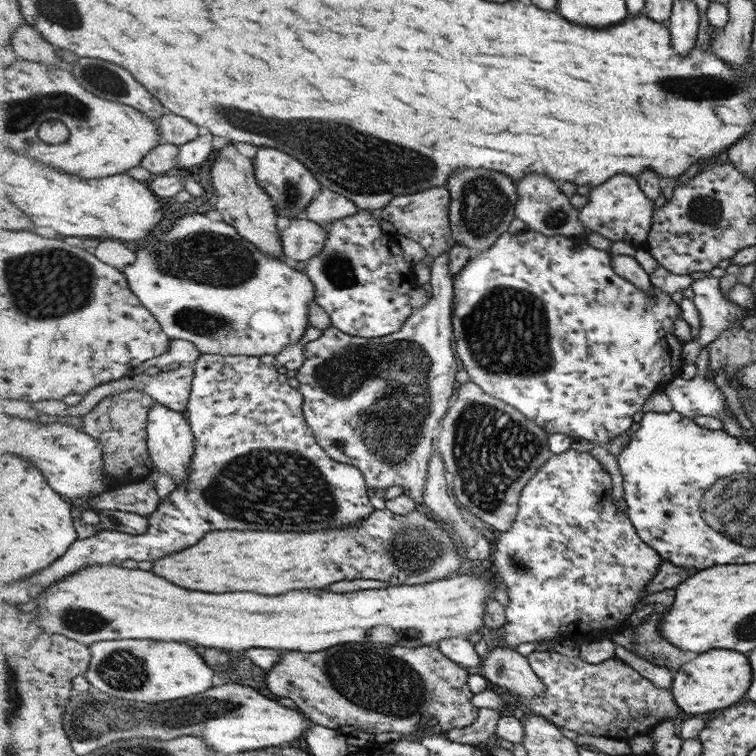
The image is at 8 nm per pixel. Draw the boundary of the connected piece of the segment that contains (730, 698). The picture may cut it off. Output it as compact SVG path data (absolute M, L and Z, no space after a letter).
M710 649L700 653L673 675L672 693L681 710L704 715L728 709L747 694L753 682L753 668L747 653L730 649Z

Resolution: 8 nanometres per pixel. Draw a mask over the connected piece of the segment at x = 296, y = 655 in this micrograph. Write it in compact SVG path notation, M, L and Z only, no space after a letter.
M366 642L344 643L311 653L283 651L282 660L266 672L266 682L268 690L293 700L313 724L339 730L347 736L358 731L374 735L399 732L404 737L433 730L445 733L474 724L479 711L471 703L475 694L468 688L468 672L433 645L404 647Z

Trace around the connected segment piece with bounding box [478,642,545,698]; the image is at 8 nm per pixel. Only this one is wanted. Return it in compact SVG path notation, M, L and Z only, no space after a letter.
M494 642L489 656L482 660L478 671L494 685L520 696L534 698L545 694L544 683L532 671L527 658L510 646Z

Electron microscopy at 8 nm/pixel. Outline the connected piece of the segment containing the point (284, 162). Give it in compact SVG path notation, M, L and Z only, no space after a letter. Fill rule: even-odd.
M260 146L253 159L256 162L256 176L259 184L270 195L276 205L278 216L286 218L303 218L306 207L321 192L321 183L318 182L313 172L308 169L305 163L294 158L293 155L286 154L285 151L278 150L277 147Z

